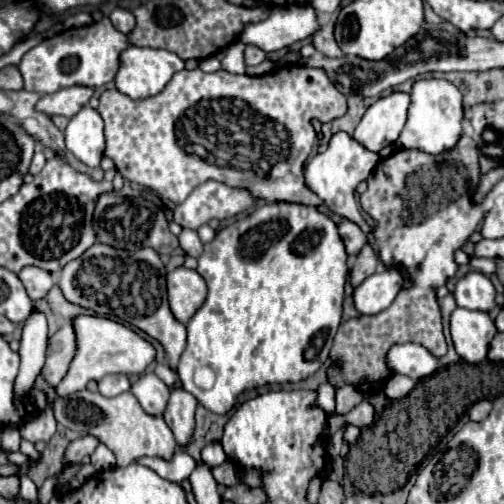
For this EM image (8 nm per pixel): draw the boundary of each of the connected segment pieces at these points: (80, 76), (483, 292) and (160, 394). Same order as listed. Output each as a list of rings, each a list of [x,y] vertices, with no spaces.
[[[102,17],[88,27],[62,31],[50,39],[44,39],[22,57],[18,67],[24,77],[24,89],[46,95],[72,85],[88,85],[94,89],[102,87],[114,79],[120,67],[120,53],[128,45],[128,37],[120,33],[108,17]]]
[[[478,271],[468,273],[456,283],[454,297],[460,307],[472,311],[492,311],[496,307],[496,289],[492,281]]]
[[[154,373],[140,375],[140,379],[132,385],[130,391],[148,415],[158,415],[158,417],[164,415],[168,397],[170,397],[170,389]]]

